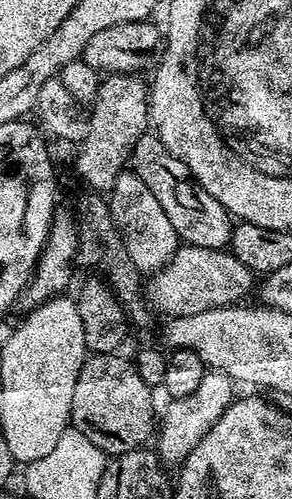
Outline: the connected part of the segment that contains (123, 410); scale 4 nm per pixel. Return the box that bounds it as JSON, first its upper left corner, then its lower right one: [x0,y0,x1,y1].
[70,353,156,457]

